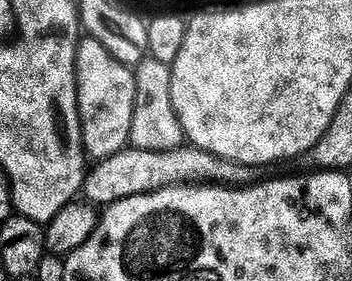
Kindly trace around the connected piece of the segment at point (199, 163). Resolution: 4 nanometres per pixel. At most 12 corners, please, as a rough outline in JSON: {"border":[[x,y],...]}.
{"border":[[188,145],[124,149],[88,171],[86,203],[186,184],[257,185],[260,167]]}

